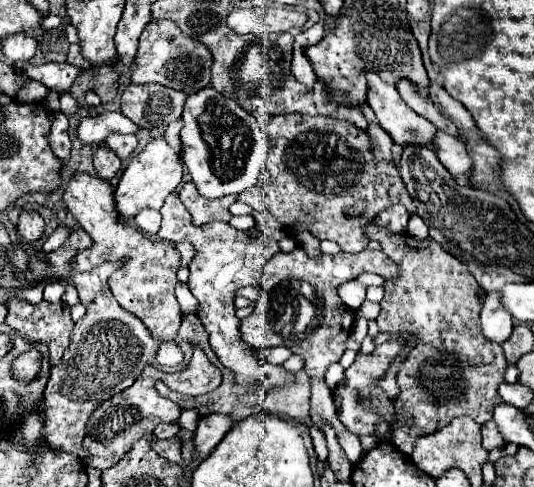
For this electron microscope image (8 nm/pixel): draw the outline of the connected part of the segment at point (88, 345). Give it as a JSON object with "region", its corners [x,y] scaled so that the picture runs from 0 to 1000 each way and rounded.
{"region":[[[135,468],[135,480],[127,497],[116,501],[97,522],[71,517],[64,509],[41,505],[41,513],[52,522],[52,546],[64,567],[71,571],[101,571],[116,579],[124,571],[150,608],[150,624],[161,628],[157,653],[150,653],[135,678],[131,710],[124,715],[116,739],[109,752],[94,760],[94,780],[82,801],[82,830],[86,830],[86,879],[79,887],[79,899],[109,924],[139,928],[154,936],[154,945],[165,940],[165,928],[154,924],[150,908],[161,895],[161,867],[182,840],[187,825],[213,813],[217,805],[236,801],[251,776],[264,768],[273,749],[300,754],[292,743],[292,723],[298,702],[281,694],[281,682],[258,653],[232,632],[221,628],[221,620],[210,612],[202,595],[202,571],[213,554],[228,550],[232,538],[191,538],[176,546],[165,559],[150,559],[139,550],[135,530],[172,505],[172,489],[154,468]]]}

